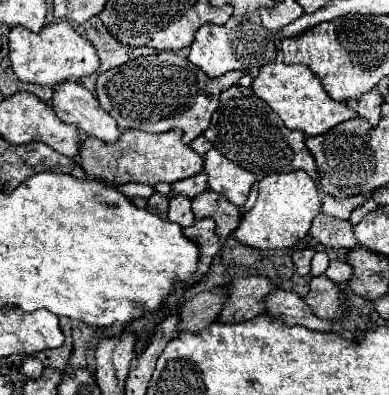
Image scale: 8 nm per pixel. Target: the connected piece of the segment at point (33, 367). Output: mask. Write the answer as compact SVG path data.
M26 357L24 363L22 363L22 371L24 371L26 377L38 379L38 377L42 375L42 371L44 371L44 365L42 365L42 361L38 361L36 357Z

